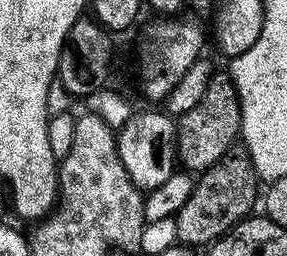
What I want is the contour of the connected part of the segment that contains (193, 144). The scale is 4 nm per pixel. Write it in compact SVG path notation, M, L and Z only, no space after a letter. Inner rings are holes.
M214 74L209 79L207 94L187 114L176 121L177 158L182 169L193 174L207 171L227 150L238 143L241 134L241 103L237 97L237 87L233 85L232 75Z

